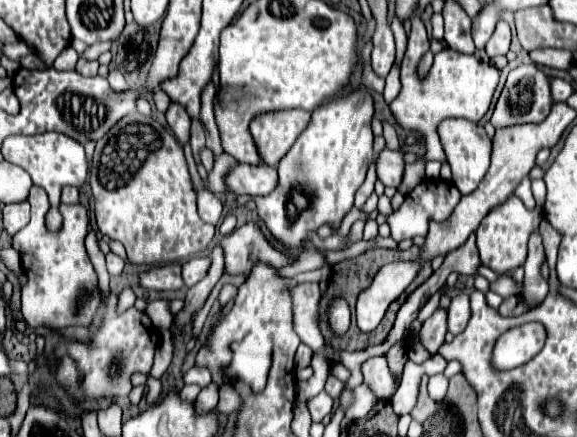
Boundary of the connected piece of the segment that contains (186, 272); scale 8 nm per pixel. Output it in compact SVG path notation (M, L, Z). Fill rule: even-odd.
M195 256L183 264L183 282L187 288L201 282L203 276L207 276L207 268L211 266L209 256Z

